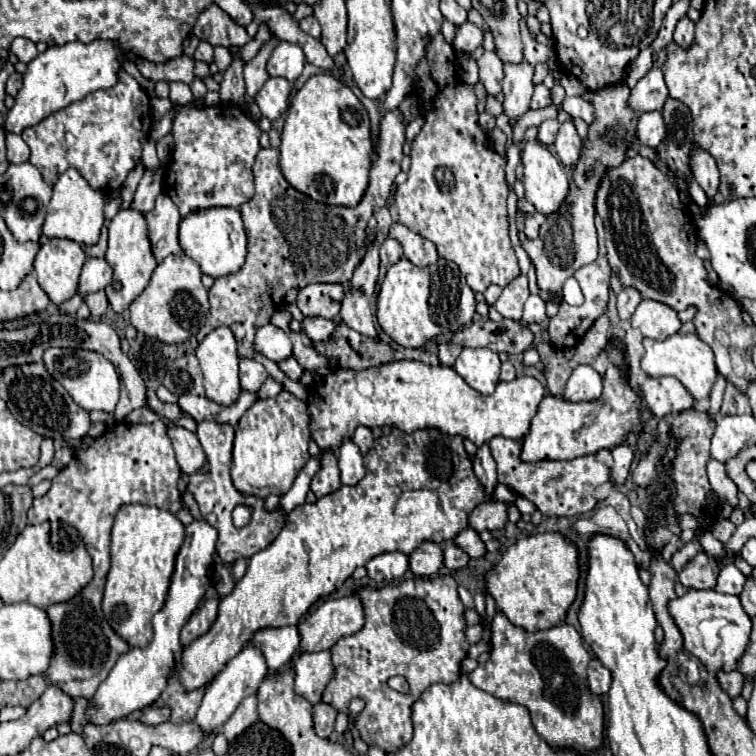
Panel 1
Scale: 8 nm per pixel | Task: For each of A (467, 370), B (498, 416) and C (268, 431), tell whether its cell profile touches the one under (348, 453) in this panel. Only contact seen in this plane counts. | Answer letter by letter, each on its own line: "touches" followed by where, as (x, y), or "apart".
A: apart
B: touches (342, 443)
C: apart

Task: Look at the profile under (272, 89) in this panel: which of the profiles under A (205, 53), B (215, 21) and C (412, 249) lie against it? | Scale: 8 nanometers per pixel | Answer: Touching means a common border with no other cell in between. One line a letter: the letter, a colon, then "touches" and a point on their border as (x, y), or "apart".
A: apart
B: apart
C: apart

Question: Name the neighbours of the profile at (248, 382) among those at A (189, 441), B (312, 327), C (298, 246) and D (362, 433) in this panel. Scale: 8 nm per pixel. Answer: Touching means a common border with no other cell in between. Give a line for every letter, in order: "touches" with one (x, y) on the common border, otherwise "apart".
A: apart
B: apart
C: touches (246, 357)
D: apart

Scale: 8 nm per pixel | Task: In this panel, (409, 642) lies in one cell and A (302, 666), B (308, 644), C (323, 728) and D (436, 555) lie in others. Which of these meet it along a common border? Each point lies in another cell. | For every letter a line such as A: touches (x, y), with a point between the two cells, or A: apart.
A: touches (332, 675)
B: touches (356, 631)
C: touches (330, 705)
D: touches (427, 576)

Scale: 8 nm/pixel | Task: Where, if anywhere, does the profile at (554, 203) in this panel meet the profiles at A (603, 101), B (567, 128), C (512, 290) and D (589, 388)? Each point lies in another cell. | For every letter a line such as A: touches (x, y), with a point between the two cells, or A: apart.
A: touches (562, 203)
B: touches (557, 157)
C: apart
D: apart

